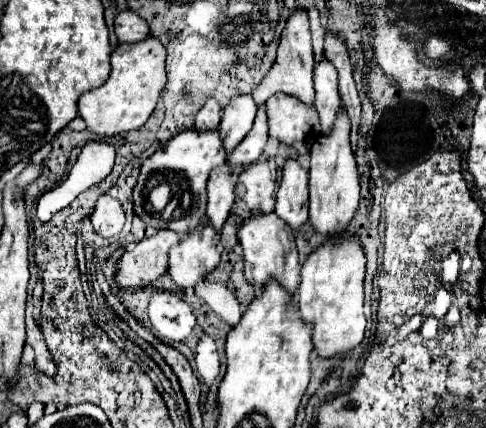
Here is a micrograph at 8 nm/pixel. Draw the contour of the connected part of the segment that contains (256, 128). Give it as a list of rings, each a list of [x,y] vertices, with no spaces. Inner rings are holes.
[[[259,106],[251,132],[227,158],[227,166],[231,170],[247,168],[251,164],[255,164],[259,160],[265,144],[267,144],[267,120],[265,120],[265,112],[261,112],[261,108],[265,108],[265,106]]]

